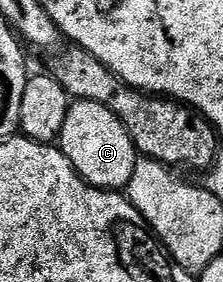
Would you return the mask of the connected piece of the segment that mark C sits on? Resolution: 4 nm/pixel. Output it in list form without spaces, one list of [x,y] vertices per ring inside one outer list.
[[[83,99],[71,102],[64,117],[60,149],[84,182],[91,187],[103,187],[106,191],[129,188],[130,178],[140,158],[122,122],[104,105]]]

